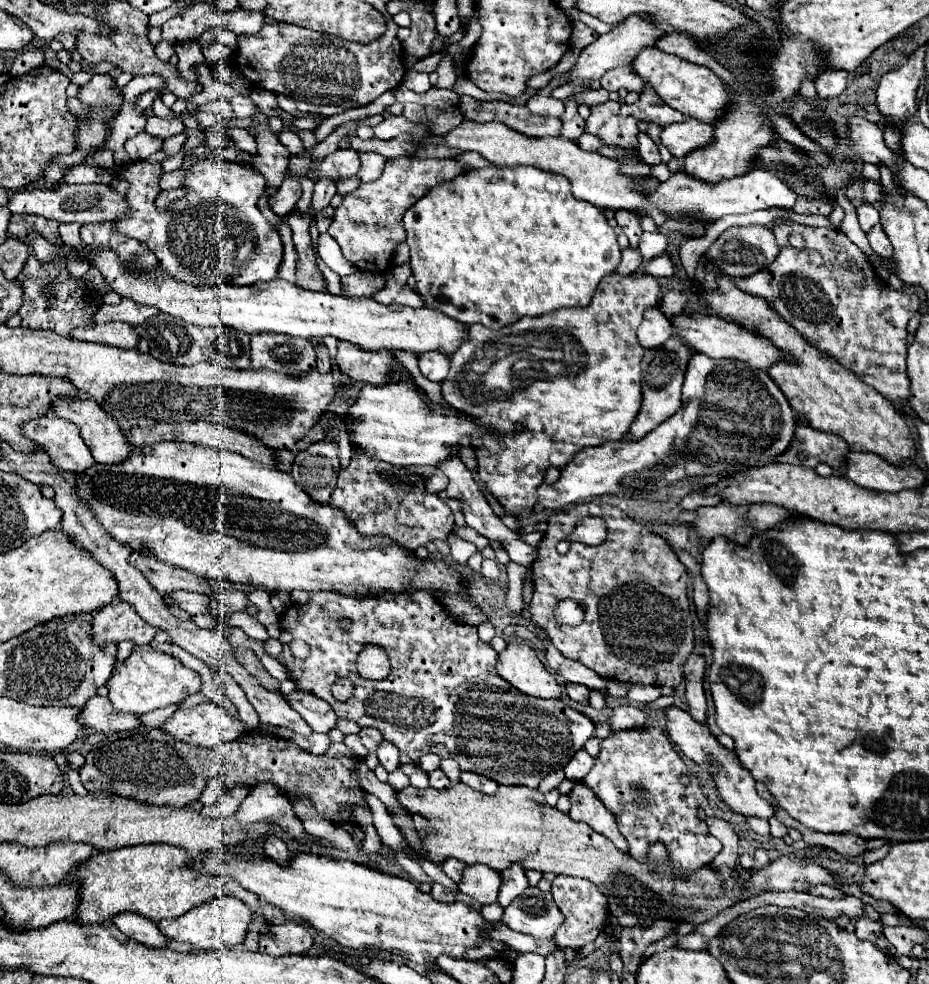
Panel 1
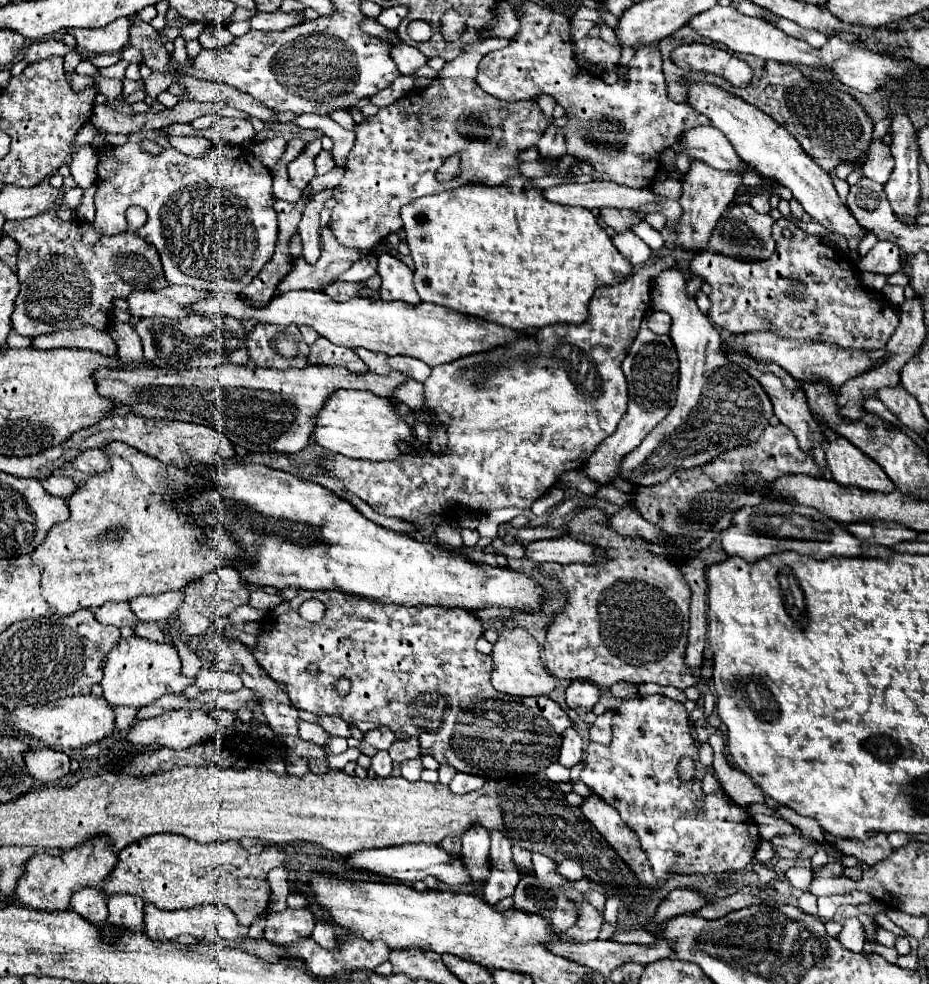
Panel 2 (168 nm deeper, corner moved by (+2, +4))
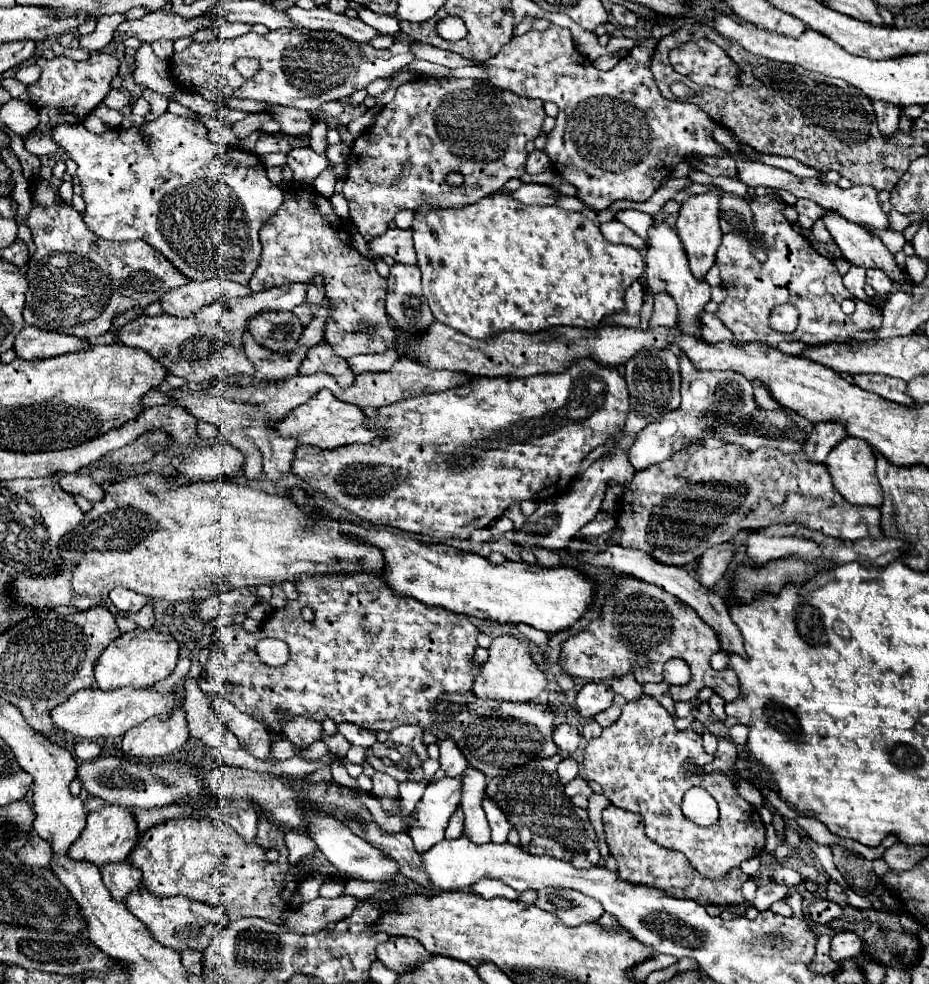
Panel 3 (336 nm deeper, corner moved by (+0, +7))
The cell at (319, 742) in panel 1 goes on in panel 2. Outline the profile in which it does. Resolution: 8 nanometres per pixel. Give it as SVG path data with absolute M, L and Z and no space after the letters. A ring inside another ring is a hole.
M330 736L330 744L324 746L324 752L326 756L336 756L336 754L342 754L348 750L348 744L346 744L346 738L338 738L338 736Z

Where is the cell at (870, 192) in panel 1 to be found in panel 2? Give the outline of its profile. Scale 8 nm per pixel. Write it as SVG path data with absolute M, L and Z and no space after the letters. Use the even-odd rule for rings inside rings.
M874 140L870 146L870 154L862 166L862 174L874 182L884 184L890 178L890 172L894 168L894 160L890 156L890 150L880 140Z

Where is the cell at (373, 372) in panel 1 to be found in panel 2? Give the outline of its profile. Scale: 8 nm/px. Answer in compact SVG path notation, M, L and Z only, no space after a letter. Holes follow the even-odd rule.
M318 338L312 346L310 346L310 356L308 356L308 364L328 364L328 366L344 366L354 374L362 374L368 370L368 366L364 364L364 360L360 360L360 356L356 356L354 350L350 348L342 348L332 344L326 338Z

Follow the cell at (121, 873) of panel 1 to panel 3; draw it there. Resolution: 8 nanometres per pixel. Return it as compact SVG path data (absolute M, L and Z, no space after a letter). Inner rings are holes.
M194 817L168 819L150 827L148 831L144 831L138 845L132 849L128 861L134 867L142 869L144 887L158 897L184 895L196 901L224 907L230 921L244 917L260 917L278 925L282 925L284 909L290 907L290 899L300 879L312 873L330 875L334 879L344 881L352 879L344 877L344 873L336 873L336 869L328 865L326 857L318 849L310 855L312 865L290 865L286 859L284 831L268 819L264 823L260 821L258 831L270 831L270 849L278 851L276 861L268 863L266 853L258 849L260 845L246 843L232 827Z

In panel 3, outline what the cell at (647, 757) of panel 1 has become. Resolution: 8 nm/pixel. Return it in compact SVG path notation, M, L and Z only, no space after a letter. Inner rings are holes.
M642 695L638 701L626 703L620 719L604 729L600 737L588 741L582 773L604 789L612 805L640 813L648 839L660 847L684 853L700 875L716 879L764 849L766 827L756 807L738 795L732 777L722 771L702 771L702 765L712 763L712 759L702 749L700 733L692 729L678 731L672 715L656 699ZM688 763L694 763L696 769L688 771ZM696 785L704 787L720 807L720 819L712 827L698 827L682 815L682 795Z

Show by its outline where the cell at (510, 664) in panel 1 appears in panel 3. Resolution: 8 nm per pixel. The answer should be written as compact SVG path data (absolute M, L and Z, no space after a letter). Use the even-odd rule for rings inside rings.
M502 635L492 639L488 647L488 661L482 665L480 675L474 679L472 691L476 691L476 697L480 699L530 703L544 691L546 685L548 685L548 679L544 671L530 657L528 641L514 635Z

